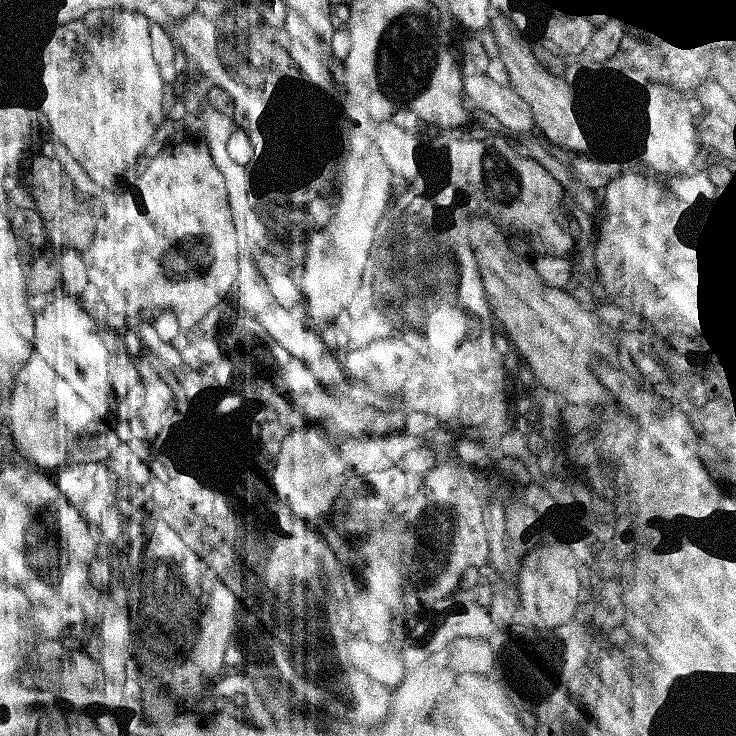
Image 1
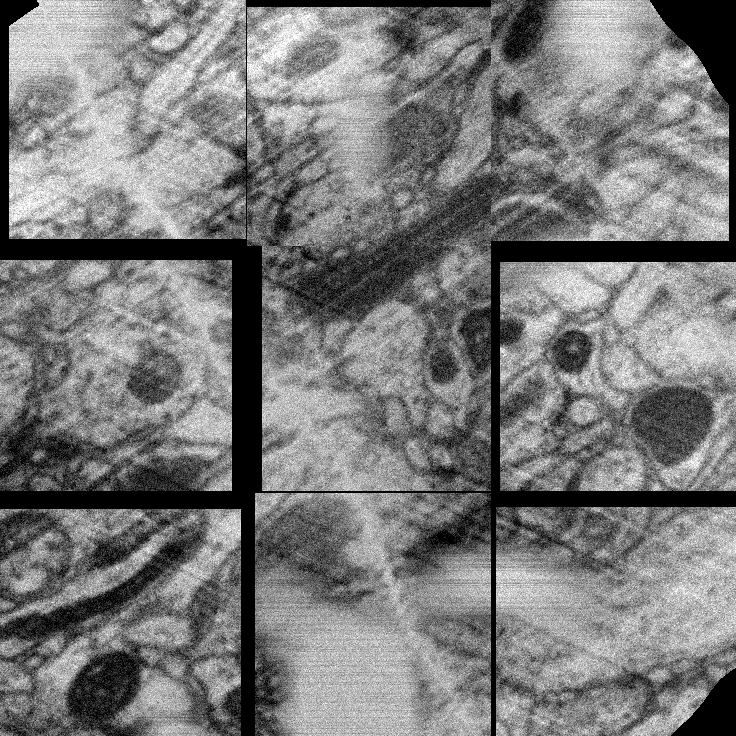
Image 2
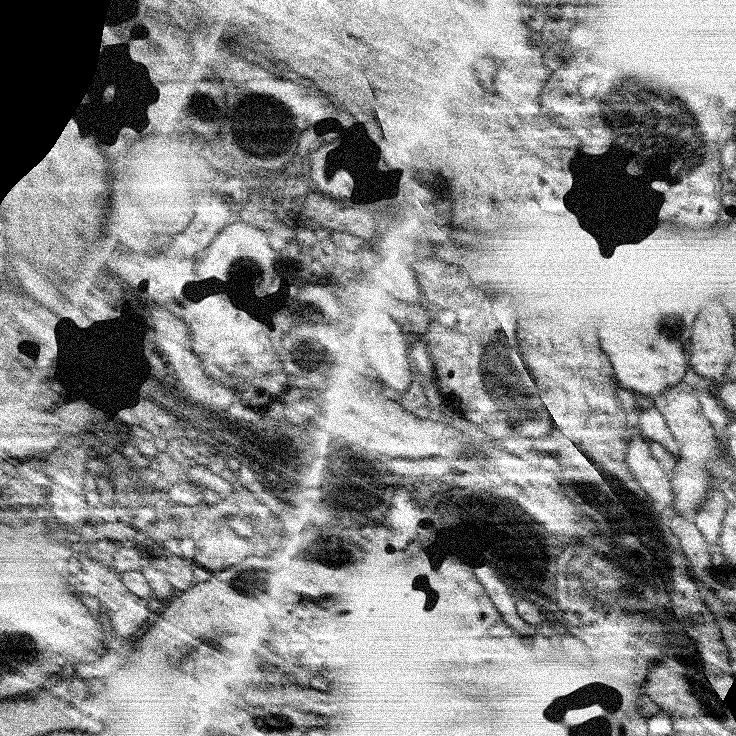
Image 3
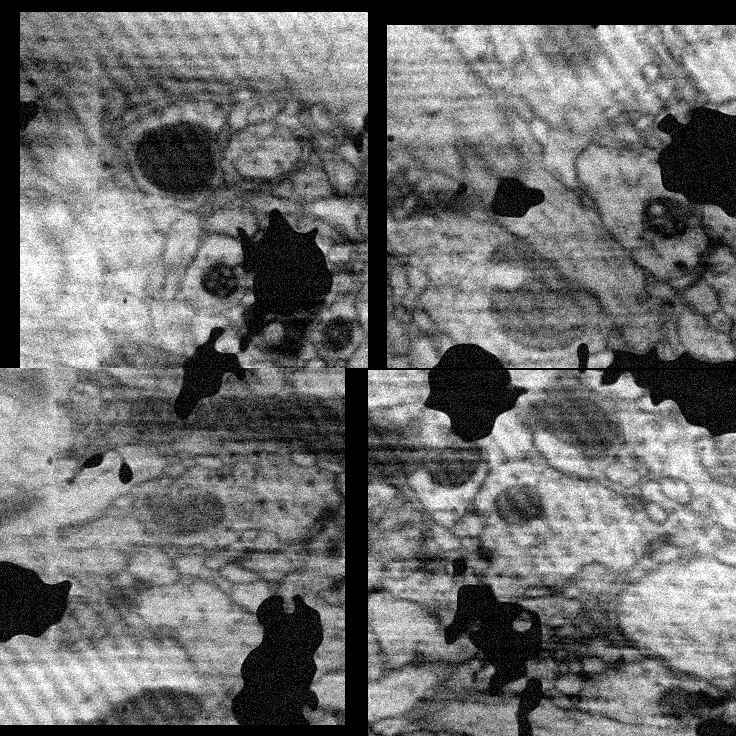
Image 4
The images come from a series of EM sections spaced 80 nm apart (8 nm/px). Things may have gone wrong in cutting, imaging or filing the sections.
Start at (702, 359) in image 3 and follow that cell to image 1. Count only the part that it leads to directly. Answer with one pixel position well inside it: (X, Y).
(484, 92)

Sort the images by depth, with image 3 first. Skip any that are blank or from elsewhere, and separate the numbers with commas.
3, 4, 2, 1

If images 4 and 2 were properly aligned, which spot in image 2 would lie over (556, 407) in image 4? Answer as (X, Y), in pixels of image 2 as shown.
(187, 479)

